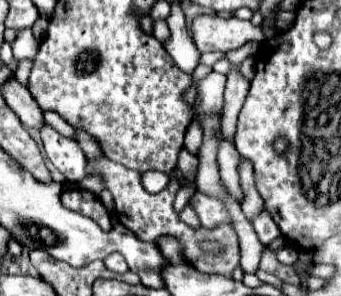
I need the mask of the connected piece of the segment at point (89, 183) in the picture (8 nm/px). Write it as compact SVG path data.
M86 177L86 179L82 179L82 183L78 183L78 187L88 189L88 191L94 191L96 195L98 195L102 189L106 189L104 183L102 183L102 179L98 179L98 177Z

